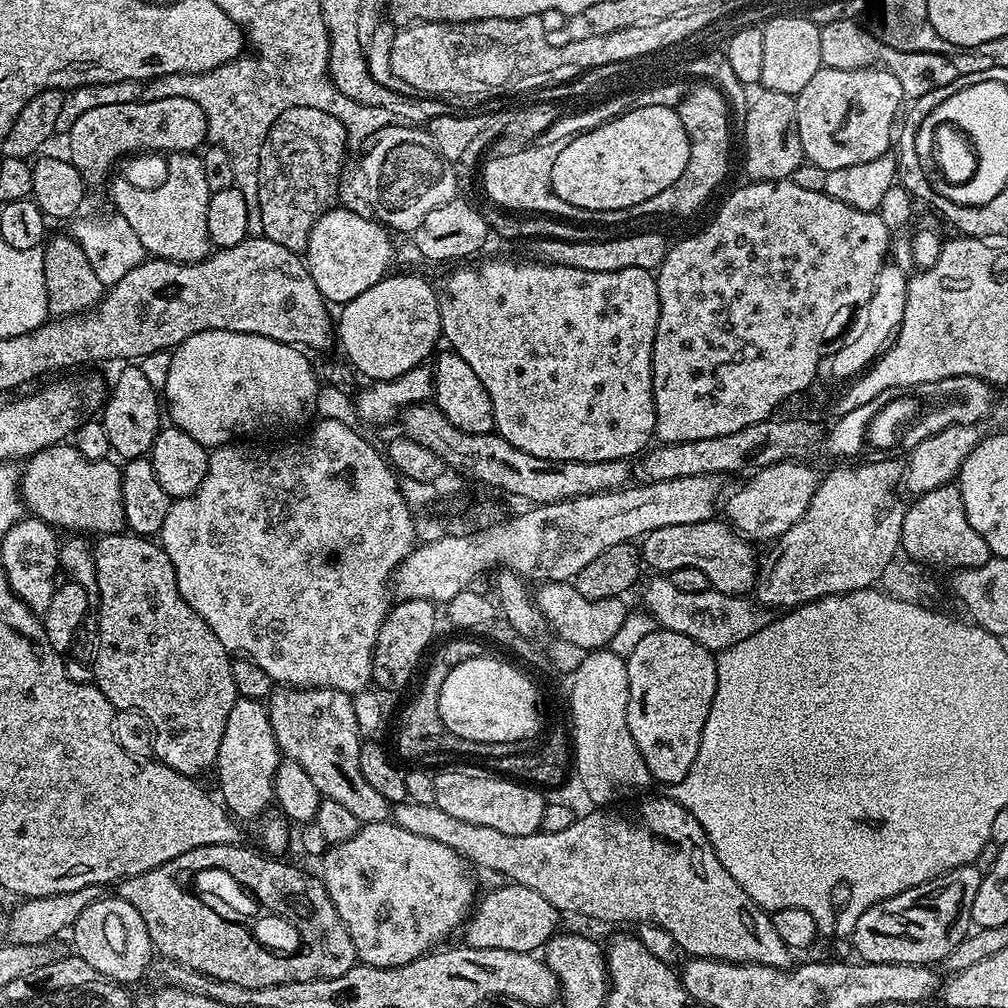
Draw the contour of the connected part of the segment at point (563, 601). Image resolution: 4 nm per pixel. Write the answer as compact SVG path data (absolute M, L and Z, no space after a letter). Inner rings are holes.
M543 581L537 588L533 600L543 614L547 627L552 628L559 639L580 646L586 652L605 649L625 624L628 606L621 597L572 604L574 588L569 581Z

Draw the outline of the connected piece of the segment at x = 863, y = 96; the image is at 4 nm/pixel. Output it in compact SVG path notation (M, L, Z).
M821 66L806 82L806 86L802 86L802 90L796 93L794 99L794 131L802 142L805 161L833 172L842 166L870 162L889 151L894 140L892 119L895 118L896 111L898 111L897 116L901 111L900 102L905 96L898 79L883 66L869 66L858 70L834 70Z

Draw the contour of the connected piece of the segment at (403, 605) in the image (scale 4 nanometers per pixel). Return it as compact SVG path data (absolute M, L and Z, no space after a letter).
M401 600L389 607L388 617L378 630L378 638L372 651L371 683L377 684L377 689L385 688L388 692L396 692L411 682L412 675L415 674L420 659L421 664L425 659L429 651L428 643L436 632L436 608L437 605L431 600Z

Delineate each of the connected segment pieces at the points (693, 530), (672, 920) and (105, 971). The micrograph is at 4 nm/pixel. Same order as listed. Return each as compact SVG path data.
M719 519L662 526L646 533L638 548L643 563L647 567L649 564L656 574L667 574L682 566L694 566L694 570L702 570L702 574L706 574L709 585L715 591L727 596L748 596L756 587L758 575L758 560L756 564L753 541L740 535L731 524Z
M656 796L653 800L644 800L641 802L637 808L624 808L621 812L608 812L612 810L592 810L596 812L588 812L583 816L583 814L577 815L576 821L570 826L566 826L566 830L558 830L557 832L542 832L538 831L534 834L526 834L525 836L511 836L510 834L502 834L502 830L490 830L490 826L478 826L472 822L462 822L462 818L453 818L451 814L446 814L446 810L442 810L436 804L414 804L411 802L405 802L402 804L395 805L394 808L394 823L398 826L402 826L402 830L410 830L410 834L418 834L422 838L434 838L434 842L442 842L444 846L450 846L455 852L459 853L466 860L470 861L477 869L485 868L488 872L497 872L498 875L504 876L500 878L507 878L511 883L521 884L522 886L530 886L530 890L538 890L538 894L542 894L542 898L546 898L546 902L550 902L550 906L554 906L556 911L561 914L567 914L567 912L573 912L576 916L585 916L588 920L601 920L604 924L628 924L633 920L633 925L640 924L657 924L658 927L662 927L663 930L669 931L671 937L674 938L674 942L678 947L681 948L684 954L689 957L695 958L698 956L710 956L714 960L729 960L731 964L761 964L762 966L770 966L771 968L782 968L787 969L789 965L793 963L792 956L794 956L793 949L786 946L786 942L782 942L782 938L778 938L778 930L774 930L772 925L772 917L769 915L765 909L760 908L754 902L754 898L750 898L750 894L746 894L746 890L742 890L742 886L738 886L738 882L734 882L734 878L730 878L729 872L726 871L726 866L722 866L722 862L718 862L718 854L714 854L714 846L710 846L710 838L706 838L706 830L702 830L702 826L698 822L698 818L694 818L694 814L690 814L690 810L686 810L682 807L679 802L674 798L669 798L668 800L664 796Z
M118 894L112 896L105 895L96 900L72 924L70 937L75 955L81 956L98 974L107 976L110 980L115 980L118 984L132 986L135 980L140 980L144 976L144 971L149 971L154 960L154 949L152 939L146 930L146 922L142 922L142 914L130 906Z

